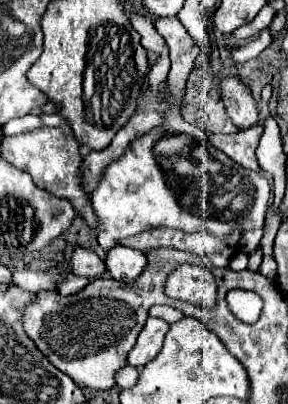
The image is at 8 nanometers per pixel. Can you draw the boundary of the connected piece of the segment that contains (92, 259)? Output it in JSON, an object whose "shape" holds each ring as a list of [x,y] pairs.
{"shape":[[[77,246],[71,254],[71,272],[77,276],[99,278],[105,272],[105,262],[93,250]]]}

